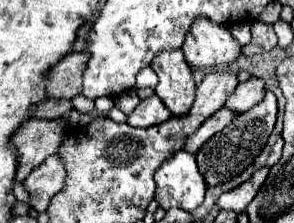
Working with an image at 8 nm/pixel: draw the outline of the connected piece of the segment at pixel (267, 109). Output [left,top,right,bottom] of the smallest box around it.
[197,90,277,186]

